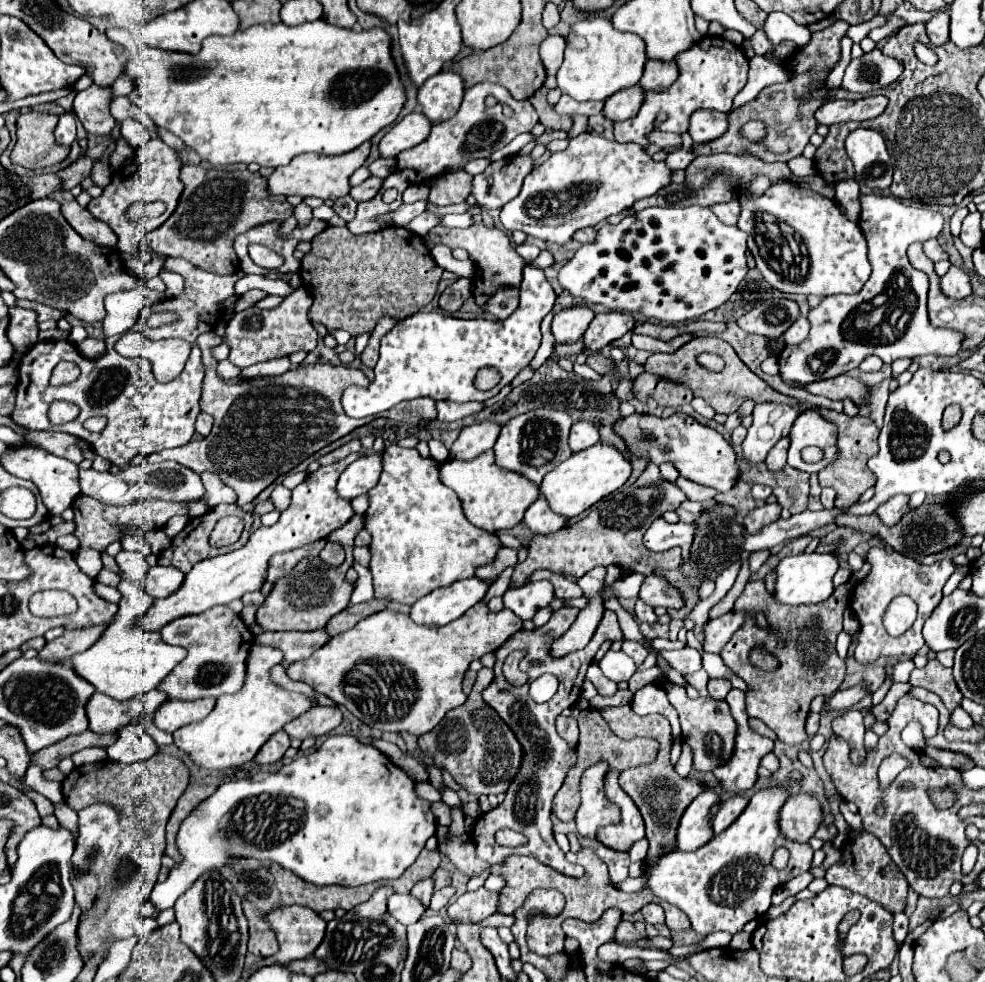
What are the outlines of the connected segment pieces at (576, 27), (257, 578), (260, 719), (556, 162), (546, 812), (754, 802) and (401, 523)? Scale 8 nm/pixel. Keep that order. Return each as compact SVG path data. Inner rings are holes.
M594 16L572 24L566 36L564 62L558 70L558 88L576 100L606 100L618 90L640 82L646 64L646 44L640 36L620 32L608 18Z
M350 454L344 460L338 460L330 466L320 466L316 472L308 474L308 478L292 490L292 502L280 514L280 520L270 528L266 528L266 526L258 528L250 536L246 546L242 546L240 550L196 562L194 568L186 574L180 590L176 590L172 596L156 598L152 602L148 612L140 618L142 630L160 632L164 628L164 624L168 624L176 618L190 616L190 614L200 614L200 612L204 612L212 606L230 604L232 600L242 598L246 592L260 590L262 582L266 580L266 568L268 568L270 556L274 556L278 552L292 550L292 548L306 546L306 544L310 544L314 540L320 540L320 538L328 538L330 532L344 526L354 516L354 510L352 510L348 500L338 496L336 482L338 482L340 474L344 472L344 468L350 462L354 462L358 456L360 454Z
M254 644L250 648L250 656L248 656L248 676L246 676L246 682L244 682L244 688L236 694L226 694L226 696L220 696L216 700L216 706L214 710L202 720L202 722L192 722L192 724L186 724L182 726L180 730L174 732L174 742L180 750L186 750L186 754L194 760L196 766L202 766L202 768L212 768L212 770L224 770L224 768L238 768L246 762L250 762L258 748L278 730L282 730L284 724L288 724L290 720L298 718L300 714L308 712L312 708L312 700L304 694L298 694L298 692L288 692L280 686L276 686L270 678L270 668L278 666L282 662L284 654L278 650L278 648L272 648L272 646L262 646L262 644Z
M584 132L576 138L570 140L568 148L562 152L552 154L544 164L536 166L526 178L522 192L510 200L502 208L502 224L506 230L522 230L528 236L546 240L546 242L556 242L556 244L566 244L576 230L596 226L604 222L612 214L620 214L640 198L654 196L660 188L668 186L672 182L672 172L666 164L654 162L638 144L620 144L614 140L606 140L598 134Z
M560 608L552 614L552 618L542 626L542 628L536 628L532 632L528 630L520 630L516 634L512 634L504 646L500 646L496 650L496 668L494 668L494 680L492 684L482 692L484 700L498 712L498 716L502 716L502 720L510 726L510 730L516 734L520 746L522 746L522 766L520 770L516 772L516 776L512 778L510 782L510 788L506 790L506 798L504 798L504 804L500 804L498 808L494 808L492 812L488 814L482 814L474 826L474 832L472 832L472 838L476 842L476 850L478 850L478 856L490 864L504 864L506 858L510 855L528 855L536 858L538 862L542 864L548 864L552 868L556 868L558 872L564 872L566 876L572 876L572 878L580 878L584 874L584 868L578 866L578 864L570 864L564 856L564 852L558 848L558 844L554 842L554 836L552 836L552 822L550 822L550 808L552 808L552 798L556 796L556 792L560 790L568 770L576 764L578 760L578 754L576 754L576 748L570 748L556 732L556 718L562 714L562 710L574 706L574 702L578 702L580 698L580 674L584 678L586 674L586 668L592 664L594 660L594 654L596 650L600 648L600 644L604 640L620 640L622 638L622 632L620 632L620 626L618 626L618 618L612 610L606 610L602 620L600 620L600 626L596 628L592 640L588 642L586 648L578 650L578 652L570 652L566 654L564 658L552 658L550 656L550 644L552 640L560 638L576 620L578 616L578 610L576 608ZM526 648L528 654L524 658L524 664L528 664L528 676L530 676L530 682L536 680L540 674L554 674L560 682L558 686L558 692L544 704L536 704L530 696L528 696L528 688L530 688L530 682L516 688L512 684L508 684L502 676L502 664L506 660L506 656L514 650L522 650ZM502 828L510 828L510 830L516 830L516 832L522 832L528 842L526 846L520 846L517 848L498 846L494 842L494 836L498 830Z
M780 784L758 790L750 798L750 804L740 814L740 818L736 818L734 824L728 826L722 834L714 836L704 848L662 856L652 862L650 876L648 872L644 872L640 878L626 878L618 884L612 882L612 886L622 892L636 892L644 888L644 884L648 884L658 898L684 910L698 934L706 936L718 930L732 934L740 932L746 922L762 916L768 910L770 898L776 888L810 870L812 866L814 850L810 848L810 844L798 844L780 834L780 808L788 800L788 796L790 790ZM778 848L794 850L784 870L770 866L772 854Z
M390 444L384 450L384 470L378 484L368 492L370 508L366 512L366 530L372 534L372 562L370 572L374 578L374 596L386 598L400 604L414 604L418 598L430 594L436 588L454 584L458 580L466 580L474 576L476 566L488 564L494 560L500 540L464 520L464 512L460 508L458 496L444 484L440 484L440 464L430 458L422 458L418 450L400 448L398 444Z

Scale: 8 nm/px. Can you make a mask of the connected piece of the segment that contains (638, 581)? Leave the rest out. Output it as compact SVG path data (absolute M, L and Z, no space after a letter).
M632 573L630 576L618 578L614 584L605 586L602 591L602 597L624 596L624 598L638 598L638 590L644 582L645 576L639 573Z

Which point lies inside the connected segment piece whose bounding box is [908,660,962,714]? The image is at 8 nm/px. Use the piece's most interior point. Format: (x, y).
(934, 677)

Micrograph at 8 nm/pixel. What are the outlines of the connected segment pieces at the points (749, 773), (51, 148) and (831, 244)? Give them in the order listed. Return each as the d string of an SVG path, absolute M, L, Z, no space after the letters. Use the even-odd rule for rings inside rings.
M732 690L728 694L728 698L726 698L726 702L730 706L730 712L732 712L732 716L736 720L736 726L738 726L738 730L736 730L736 744L734 744L732 756L722 766L716 766L716 770L714 770L714 774L718 776L718 780L730 792L746 792L748 788L754 786L754 782L756 782L756 770L760 766L760 760L762 760L764 754L772 752L772 746L774 746L772 740L768 740L768 738L764 738L764 736L760 736L760 734L756 734L754 730L748 728L748 714L746 714L746 702L744 702L744 698L746 698L746 694L740 692L740 690Z
M28 112L18 118L16 124L16 144L10 154L10 160L28 170L42 170L62 162L70 148L60 146L54 140L56 114L48 112Z
M772 184L762 196L752 196L748 192L748 188L738 188L738 202L740 202L740 218L742 224L738 224L740 230L744 230L748 234L748 250L752 252L752 256L756 258L756 268L762 272L764 280L774 288L780 290L780 278L778 282L774 280L776 276L772 274L768 262L760 256L758 246L754 242L754 224L756 224L756 214L758 212L768 212L772 216L776 216L778 222L786 222L790 224L796 234L802 238L802 242L808 248L808 256L810 256L810 274L806 280L802 282L790 282L786 286L786 290L780 290L784 294L804 294L804 296L834 296L834 294L854 294L860 292L862 286L866 284L866 280L870 278L870 262L868 262L868 252L866 252L866 240L864 234L860 230L860 226L856 222L850 222L832 200L828 200L826 196L812 192L808 188L800 188L794 184Z

